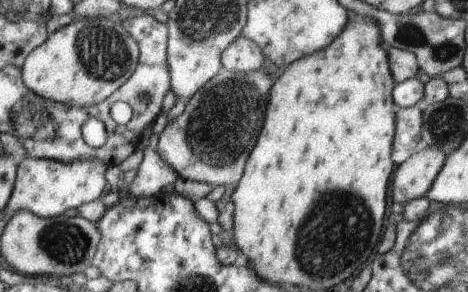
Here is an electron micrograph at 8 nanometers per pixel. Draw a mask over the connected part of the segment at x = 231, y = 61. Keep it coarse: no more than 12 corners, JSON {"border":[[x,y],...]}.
{"border":[[240,35],[223,51],[221,67],[260,71],[256,42]]}

